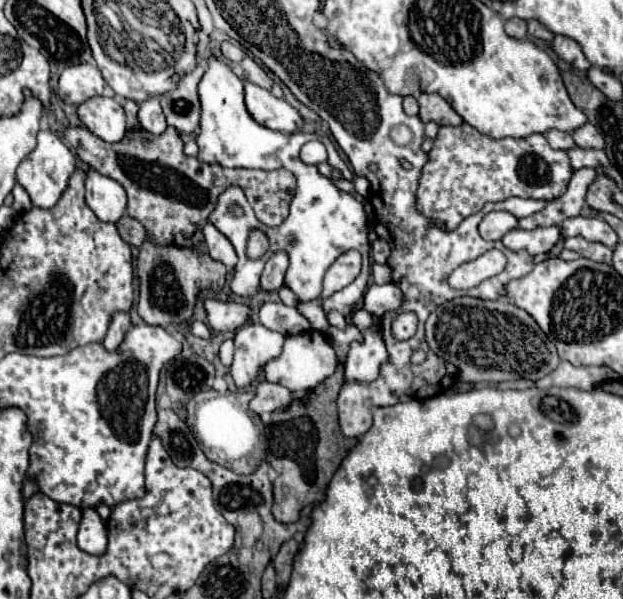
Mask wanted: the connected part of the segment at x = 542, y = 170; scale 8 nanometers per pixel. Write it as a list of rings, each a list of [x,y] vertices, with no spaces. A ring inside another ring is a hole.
[[[471,125],[441,127],[429,159],[423,165],[415,207],[421,215],[439,225],[443,231],[459,227],[459,223],[481,211],[485,203],[505,201],[509,197],[545,199],[553,201],[563,195],[573,175],[573,167],[565,151],[555,151],[543,135],[531,135],[525,139],[491,139],[481,135]]]

